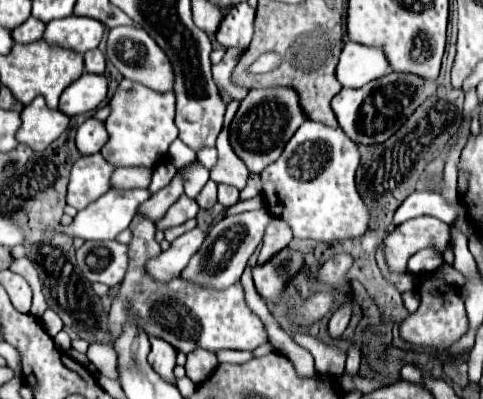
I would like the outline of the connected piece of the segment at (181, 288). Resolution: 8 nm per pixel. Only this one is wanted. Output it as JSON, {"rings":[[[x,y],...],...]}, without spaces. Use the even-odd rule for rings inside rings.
{"rings":[[[136,214],[129,225],[133,240],[129,244],[129,270],[111,305],[108,324],[113,337],[118,337],[131,318],[137,318],[141,330],[149,336],[169,342],[177,352],[189,354],[197,348],[211,352],[219,350],[255,350],[261,344],[269,344],[267,330],[259,316],[247,306],[245,290],[241,282],[225,290],[201,286],[191,280],[175,276],[167,282],[157,282],[149,276],[145,264],[161,250],[155,242],[155,222],[143,214]]]}

